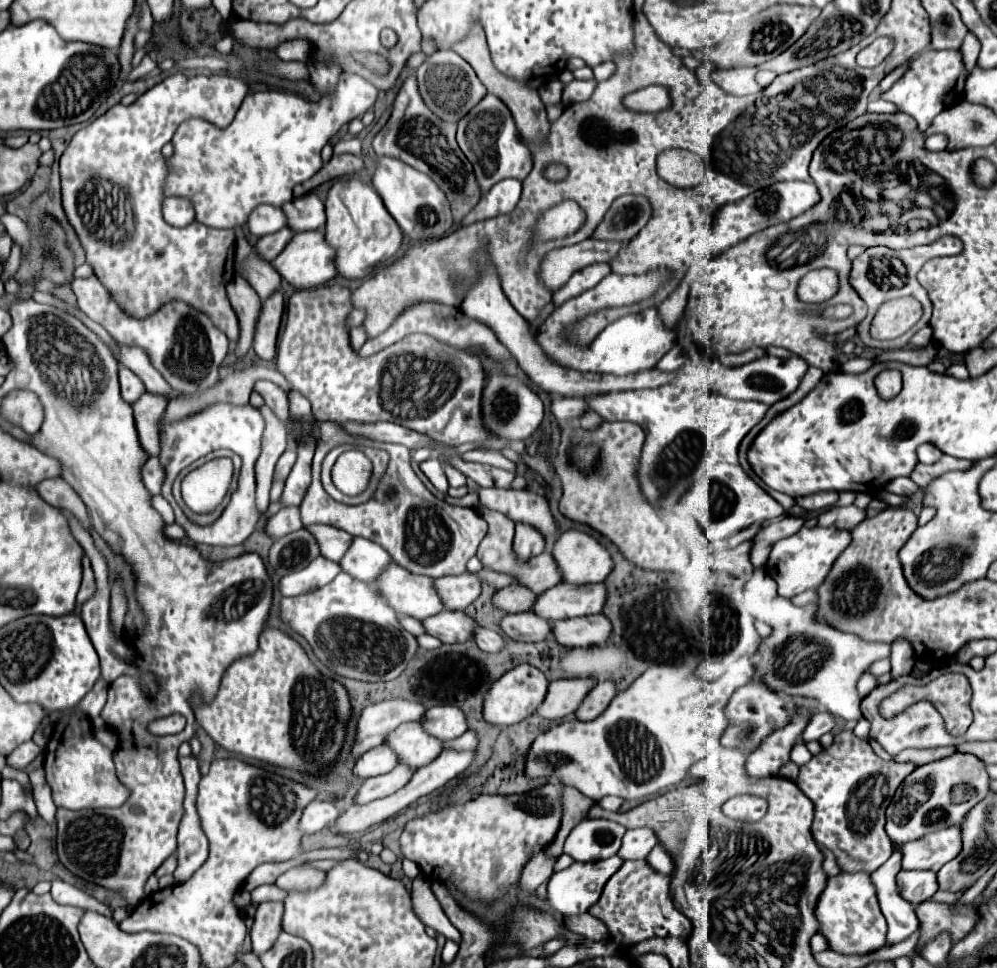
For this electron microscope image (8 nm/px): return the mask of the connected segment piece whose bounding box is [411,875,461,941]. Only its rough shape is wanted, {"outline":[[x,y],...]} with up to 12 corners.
{"outline":[[423,875],[413,879],[413,911],[423,925],[461,941]]}

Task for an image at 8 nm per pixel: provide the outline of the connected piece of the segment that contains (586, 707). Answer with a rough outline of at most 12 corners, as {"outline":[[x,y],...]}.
{"outline":[[611,681],[597,683],[577,707],[579,721],[593,721],[615,697]]}

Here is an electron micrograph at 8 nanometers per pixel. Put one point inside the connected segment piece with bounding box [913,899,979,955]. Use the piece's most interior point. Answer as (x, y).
(934, 917)

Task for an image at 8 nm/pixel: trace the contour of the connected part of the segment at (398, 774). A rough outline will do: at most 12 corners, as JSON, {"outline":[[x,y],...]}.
{"outline":[[397,765],[385,775],[365,779],[353,803],[387,797],[411,779],[415,769]]}

